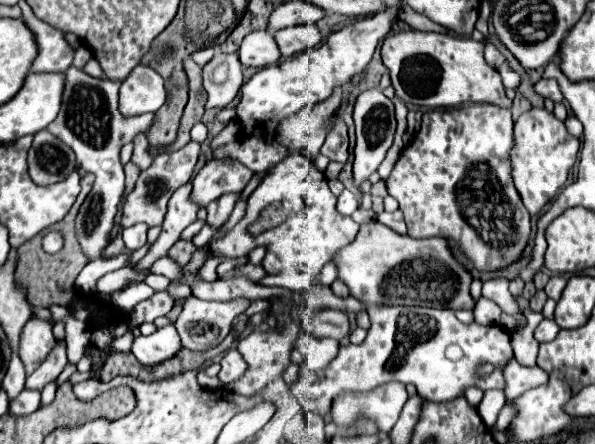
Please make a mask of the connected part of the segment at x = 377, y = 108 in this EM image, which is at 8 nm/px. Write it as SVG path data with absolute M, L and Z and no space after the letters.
M378 88L362 92L356 98L354 122L356 122L354 182L356 182L356 186L360 186L360 182L368 180L368 176L378 170L378 166L384 160L388 148L392 146L392 138L394 138L394 130L396 130L396 118L394 118L394 104L392 104L392 100L386 98Z

